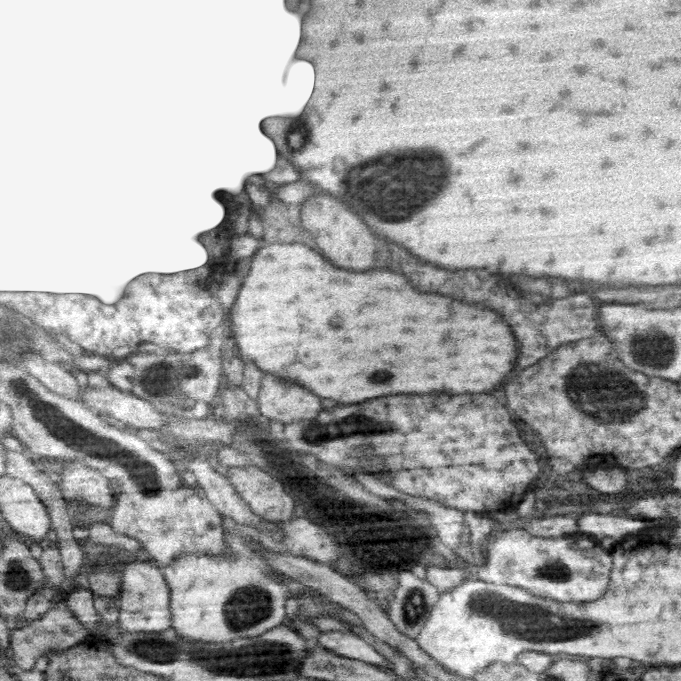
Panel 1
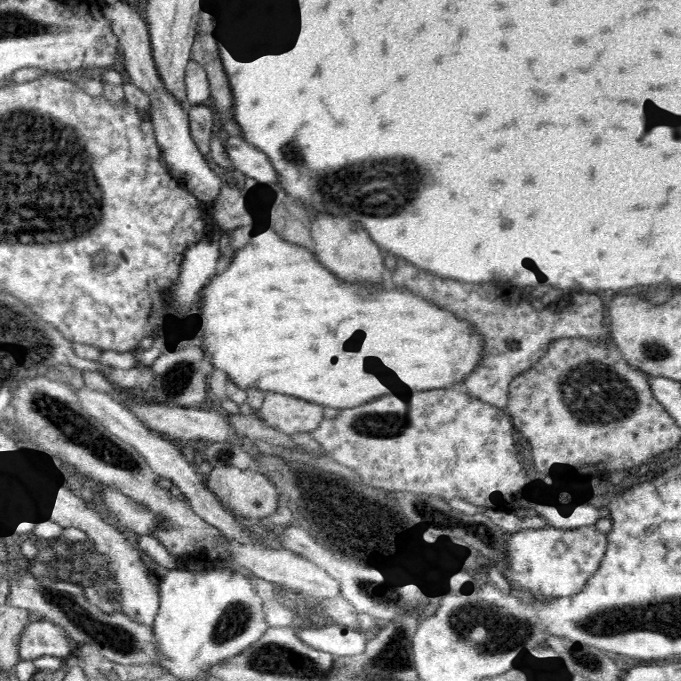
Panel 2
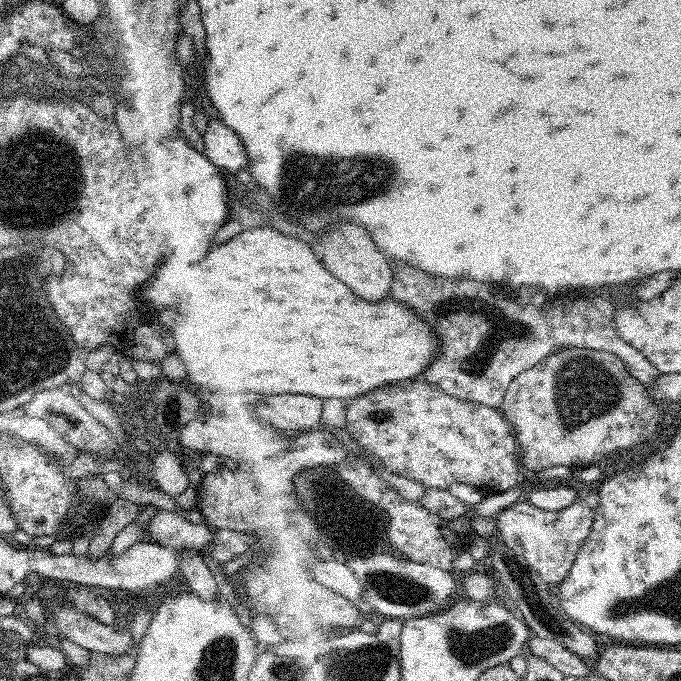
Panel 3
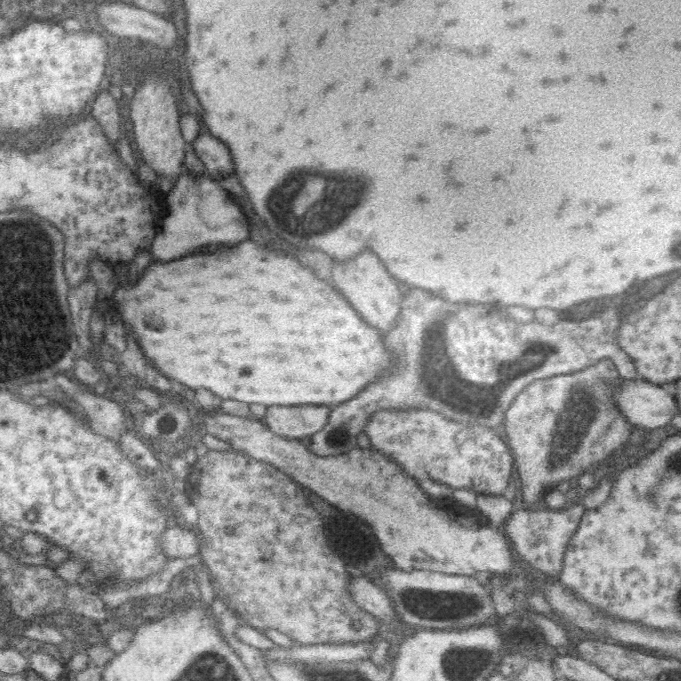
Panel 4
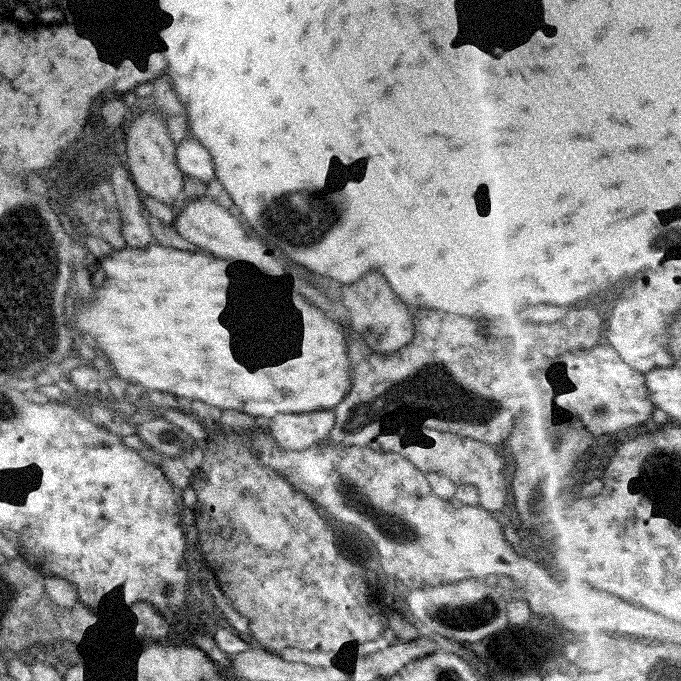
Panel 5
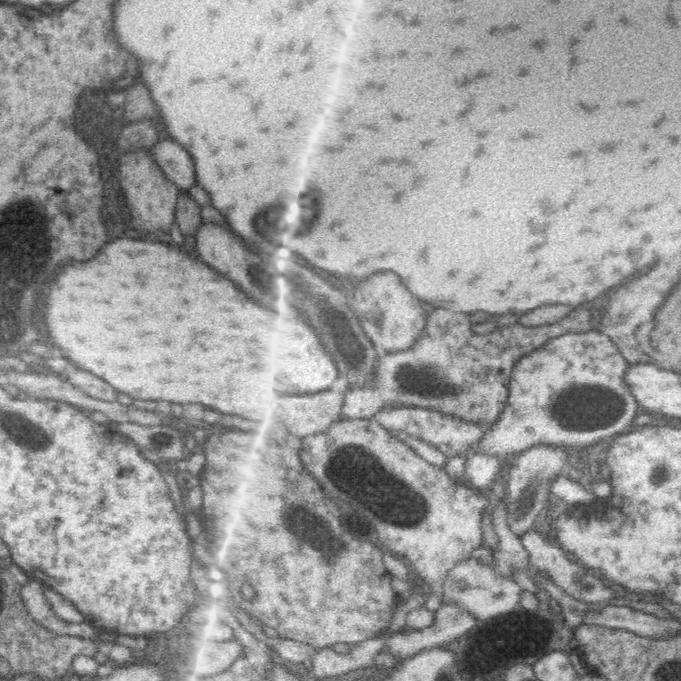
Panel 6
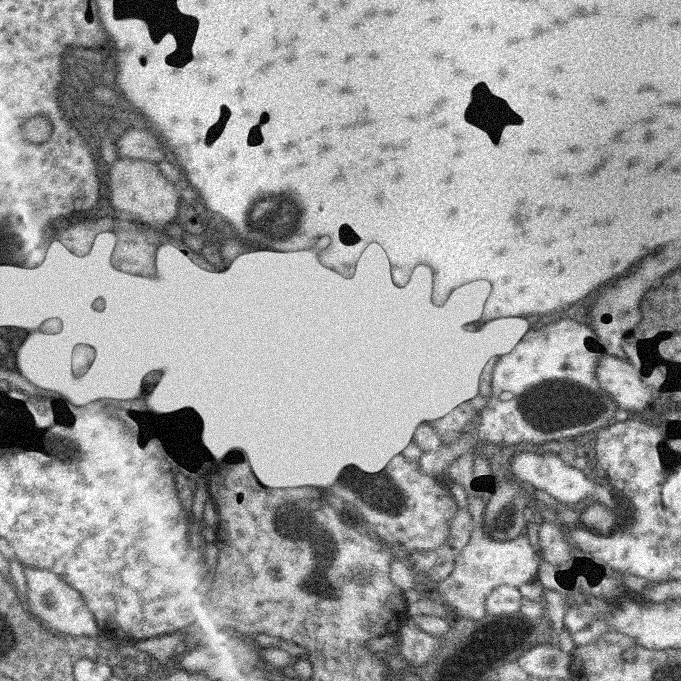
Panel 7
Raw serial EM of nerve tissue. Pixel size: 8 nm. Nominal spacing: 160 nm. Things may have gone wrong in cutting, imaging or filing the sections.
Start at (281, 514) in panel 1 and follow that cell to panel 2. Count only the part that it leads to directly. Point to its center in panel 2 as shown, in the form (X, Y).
(249, 495)

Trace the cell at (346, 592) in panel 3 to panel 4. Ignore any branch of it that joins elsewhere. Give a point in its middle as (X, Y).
(372, 597)

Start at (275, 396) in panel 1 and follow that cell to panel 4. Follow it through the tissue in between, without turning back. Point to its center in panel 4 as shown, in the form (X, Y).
(289, 422)

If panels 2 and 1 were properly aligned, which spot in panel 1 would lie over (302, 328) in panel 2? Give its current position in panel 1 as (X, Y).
(302, 328)

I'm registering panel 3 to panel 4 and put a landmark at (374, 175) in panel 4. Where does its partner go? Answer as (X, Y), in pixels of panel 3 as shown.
(371, 166)

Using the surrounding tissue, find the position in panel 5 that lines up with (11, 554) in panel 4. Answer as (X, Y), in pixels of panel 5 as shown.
(12, 561)

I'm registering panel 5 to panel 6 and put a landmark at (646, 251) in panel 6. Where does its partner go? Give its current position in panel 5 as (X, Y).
(642, 253)

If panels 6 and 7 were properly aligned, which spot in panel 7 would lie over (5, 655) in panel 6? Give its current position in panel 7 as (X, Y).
(11, 655)

